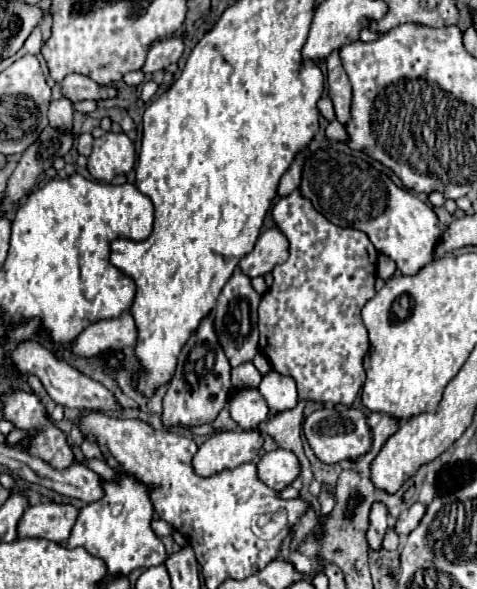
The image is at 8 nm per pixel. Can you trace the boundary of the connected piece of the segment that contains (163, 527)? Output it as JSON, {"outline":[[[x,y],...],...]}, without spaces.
{"outline":[[[153,519],[151,521],[151,529],[153,529],[153,533],[157,537],[165,537],[165,535],[171,535],[173,533],[173,527],[167,521],[163,521],[163,519]]]}

